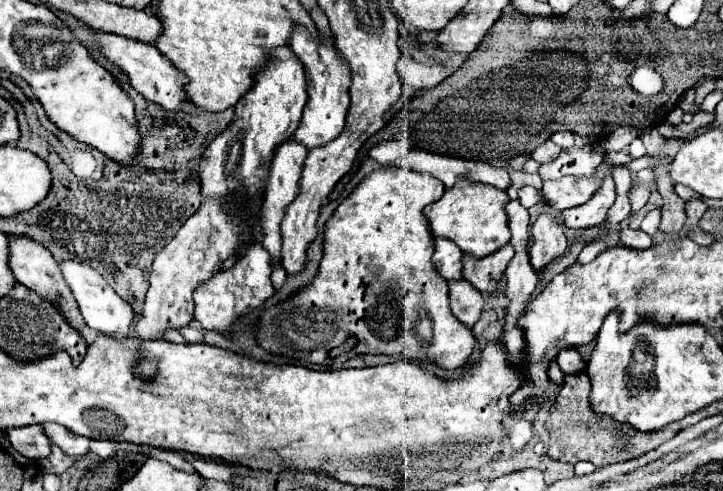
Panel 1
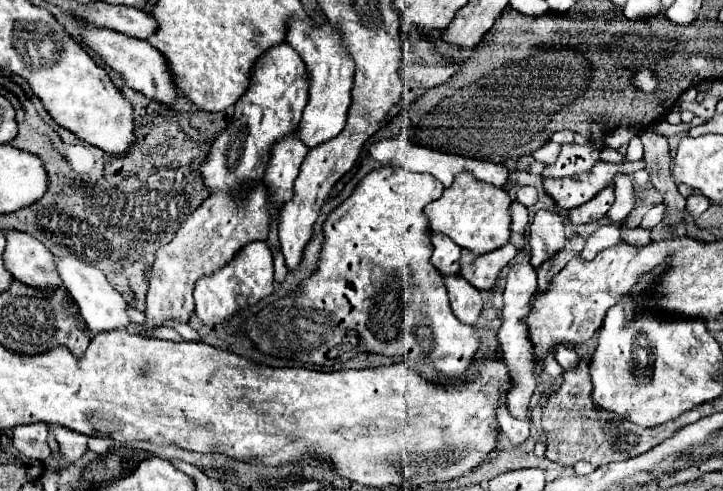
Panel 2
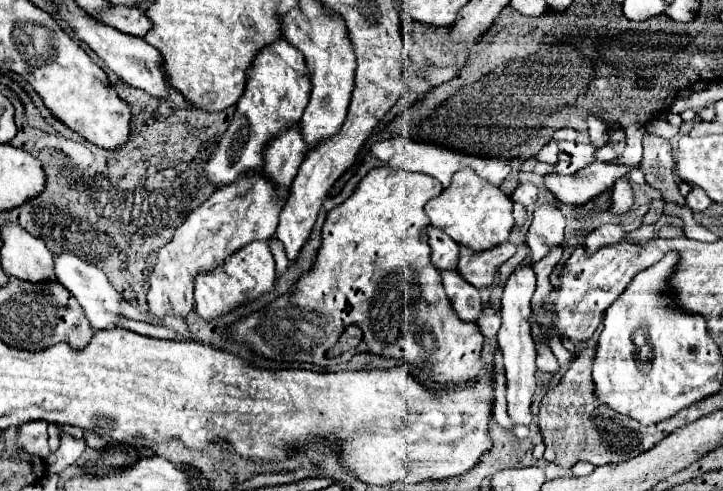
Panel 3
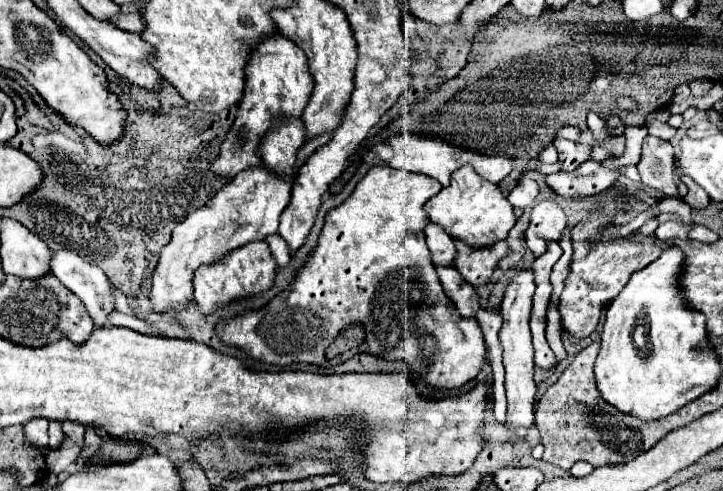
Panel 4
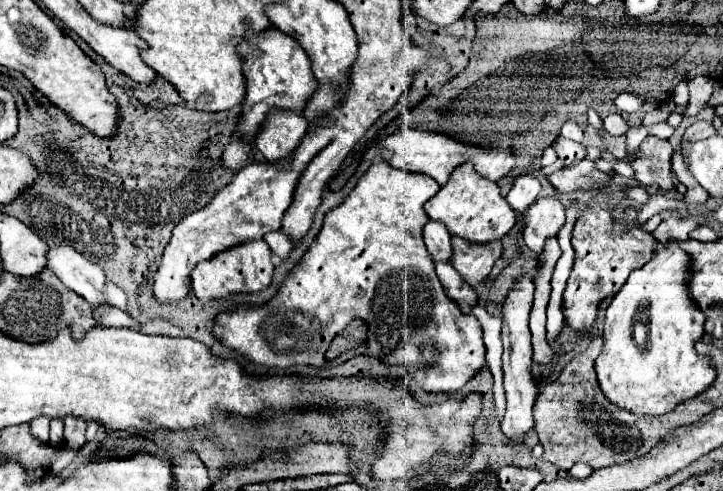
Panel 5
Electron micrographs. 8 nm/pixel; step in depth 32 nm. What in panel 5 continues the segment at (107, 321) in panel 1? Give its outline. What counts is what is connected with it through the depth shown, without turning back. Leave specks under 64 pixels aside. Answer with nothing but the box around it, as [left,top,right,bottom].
[46,246,106,306]

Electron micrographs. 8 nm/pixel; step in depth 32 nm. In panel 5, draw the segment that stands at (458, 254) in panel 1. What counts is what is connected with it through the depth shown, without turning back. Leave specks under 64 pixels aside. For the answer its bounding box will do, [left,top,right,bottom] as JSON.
[424,220,452,262]

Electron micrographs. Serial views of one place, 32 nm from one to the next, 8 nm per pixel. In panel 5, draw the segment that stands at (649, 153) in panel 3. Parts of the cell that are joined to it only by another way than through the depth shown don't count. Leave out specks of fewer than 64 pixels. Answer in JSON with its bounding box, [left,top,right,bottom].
[628,134,674,190]

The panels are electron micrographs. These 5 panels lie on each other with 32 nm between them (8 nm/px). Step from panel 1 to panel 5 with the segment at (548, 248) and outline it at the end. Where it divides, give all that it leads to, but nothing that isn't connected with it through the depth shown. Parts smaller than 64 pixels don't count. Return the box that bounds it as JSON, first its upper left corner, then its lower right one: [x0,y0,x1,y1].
[524,196,564,254]

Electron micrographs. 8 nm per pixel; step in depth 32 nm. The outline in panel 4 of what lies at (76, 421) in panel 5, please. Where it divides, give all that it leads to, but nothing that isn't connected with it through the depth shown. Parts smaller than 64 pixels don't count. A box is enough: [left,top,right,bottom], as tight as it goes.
[66,422,86,442]

